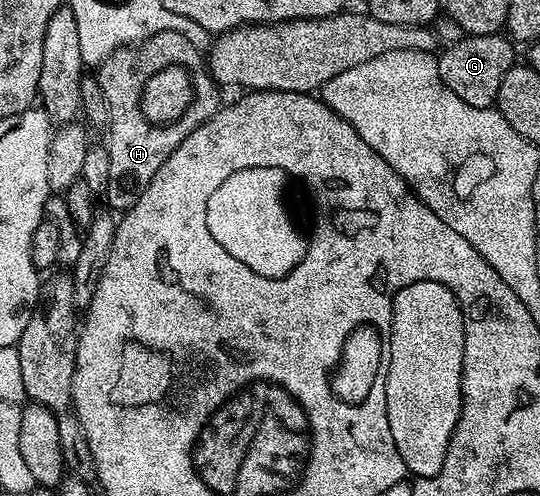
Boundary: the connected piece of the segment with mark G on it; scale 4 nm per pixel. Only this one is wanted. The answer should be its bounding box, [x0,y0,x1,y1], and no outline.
[439,33,517,106]

